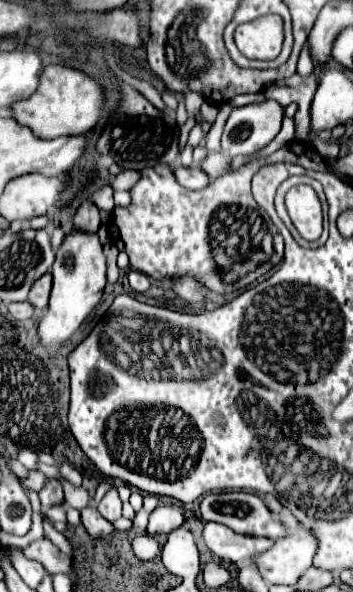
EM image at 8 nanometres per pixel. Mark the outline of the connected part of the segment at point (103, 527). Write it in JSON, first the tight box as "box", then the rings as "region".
{"box":[80,507,114,537],"region":[[[84,507],[80,513],[82,513],[82,525],[92,537],[106,537],[114,531],[112,523],[106,521],[96,507]]]}

